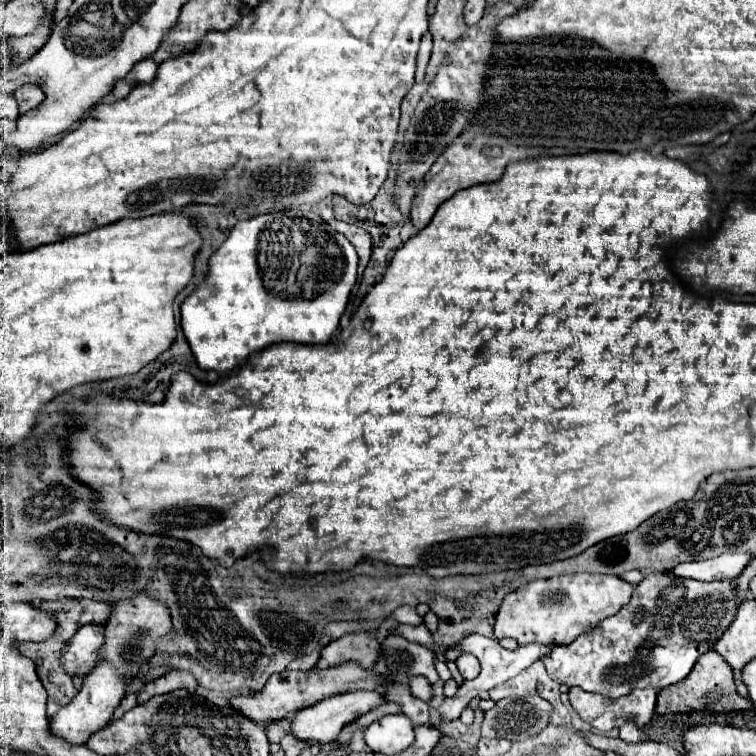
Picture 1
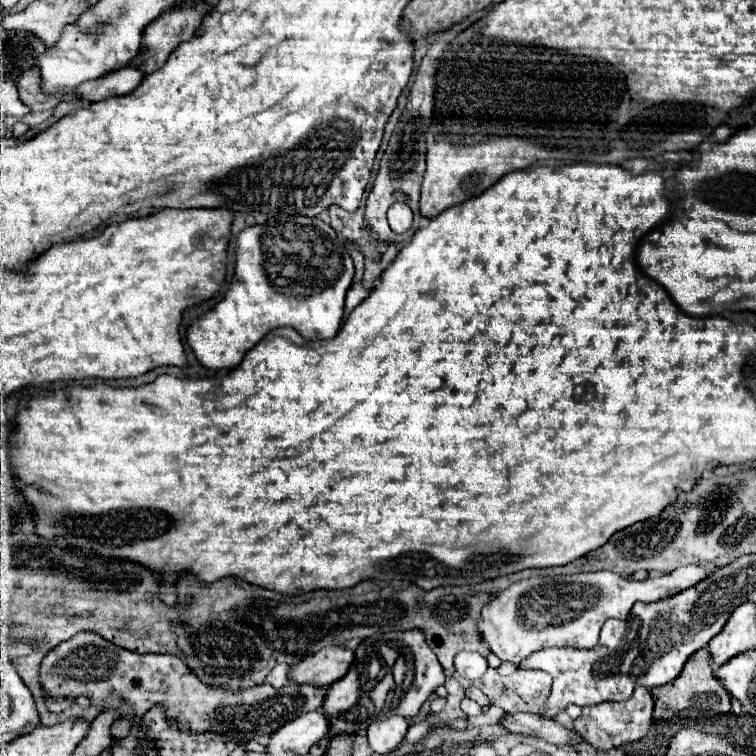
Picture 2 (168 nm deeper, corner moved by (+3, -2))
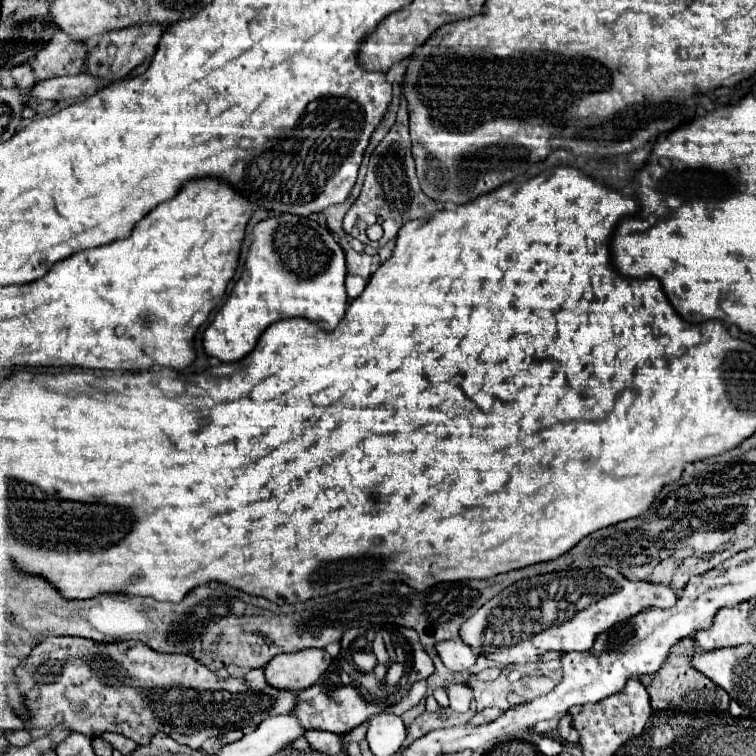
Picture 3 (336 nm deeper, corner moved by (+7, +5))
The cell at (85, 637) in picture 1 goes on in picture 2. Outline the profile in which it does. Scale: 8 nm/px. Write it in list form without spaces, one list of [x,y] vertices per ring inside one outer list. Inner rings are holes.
[[[78,632],[76,636],[72,636],[70,640],[58,644],[56,648],[52,648],[46,658],[42,660],[40,666],[40,682],[44,688],[44,694],[54,698],[54,704],[48,704],[48,708],[52,712],[62,712],[70,706],[70,702],[78,696],[88,696],[96,706],[106,708],[116,708],[120,710],[122,716],[126,716],[128,712],[136,714],[136,724],[140,722],[140,718],[154,706],[154,704],[162,704],[166,714],[170,718],[176,718],[180,728],[190,730],[192,732],[206,732],[212,730],[216,734],[226,734],[232,738],[244,738],[244,740],[252,740],[258,736],[270,736],[272,732],[276,732],[276,728],[284,726],[288,720],[294,720],[296,716],[302,716],[306,712],[318,710],[324,706],[324,698],[326,698],[326,686],[314,686],[314,684],[296,684],[290,682],[282,688],[274,688],[272,684],[264,682],[260,686],[252,686],[246,690],[222,690],[222,688],[212,688],[206,686],[200,678],[196,678],[188,666],[178,658],[178,656],[166,656],[166,654],[138,654],[138,652],[130,652],[124,650],[108,640],[104,640],[102,636],[98,636],[96,632]]]

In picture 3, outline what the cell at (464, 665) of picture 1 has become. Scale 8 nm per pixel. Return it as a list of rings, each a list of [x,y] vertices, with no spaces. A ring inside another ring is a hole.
[[[460,639],[436,643],[436,653],[438,653],[440,661],[452,671],[470,669],[476,663],[476,653]]]

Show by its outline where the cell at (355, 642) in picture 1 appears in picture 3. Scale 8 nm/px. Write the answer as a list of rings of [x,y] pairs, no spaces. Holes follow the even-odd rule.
[[[304,649],[296,653],[276,655],[264,667],[264,677],[270,687],[302,691],[316,685],[316,681],[328,667],[330,655],[324,649]]]

